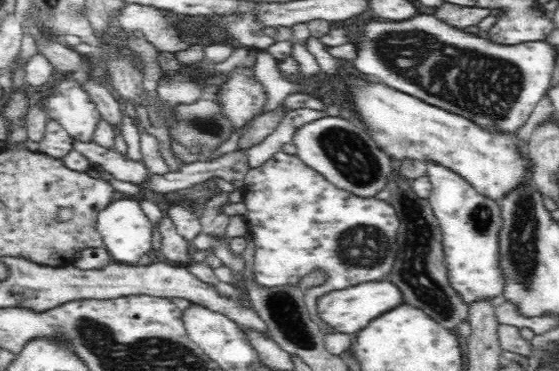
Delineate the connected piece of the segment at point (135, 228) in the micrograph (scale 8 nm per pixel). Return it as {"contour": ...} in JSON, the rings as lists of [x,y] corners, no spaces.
{"contour":[[[119,198],[111,202],[96,217],[96,230],[110,257],[115,262],[137,266],[137,261],[152,249],[152,223],[139,202],[131,198]]]}

